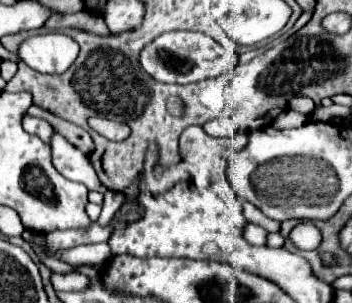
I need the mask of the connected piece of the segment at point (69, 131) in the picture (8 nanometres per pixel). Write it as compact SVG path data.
M31 105L29 111L27 111L31 117L39 117L39 119L45 119L61 137L65 137L69 143L73 143L77 149L81 149L85 155L89 155L93 151L93 141L89 137L89 133L81 127L77 127L75 123L69 123L69 121L63 121L61 117L49 113L49 111L41 111L39 107Z

